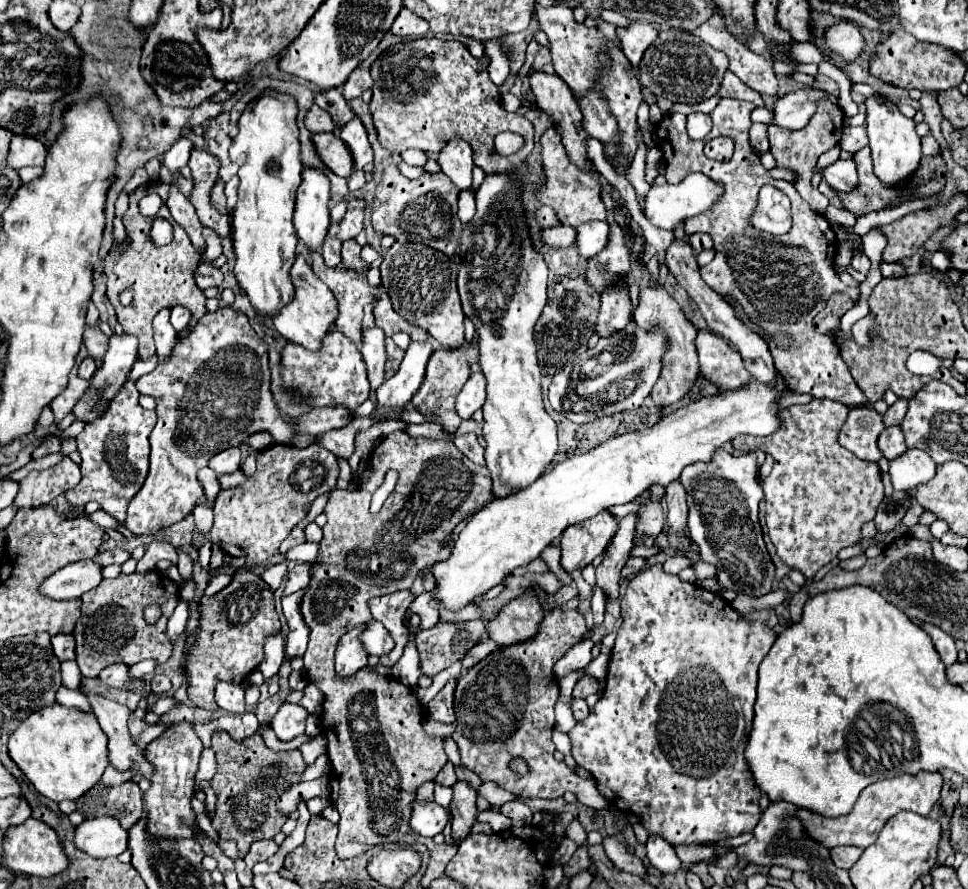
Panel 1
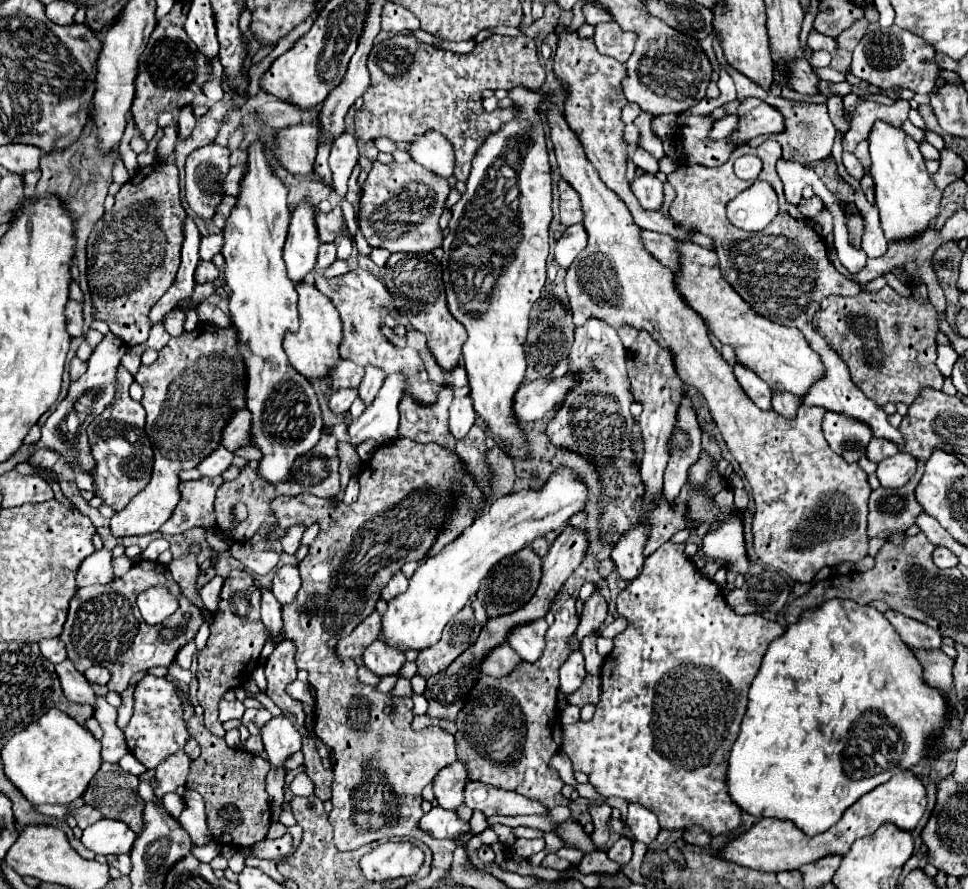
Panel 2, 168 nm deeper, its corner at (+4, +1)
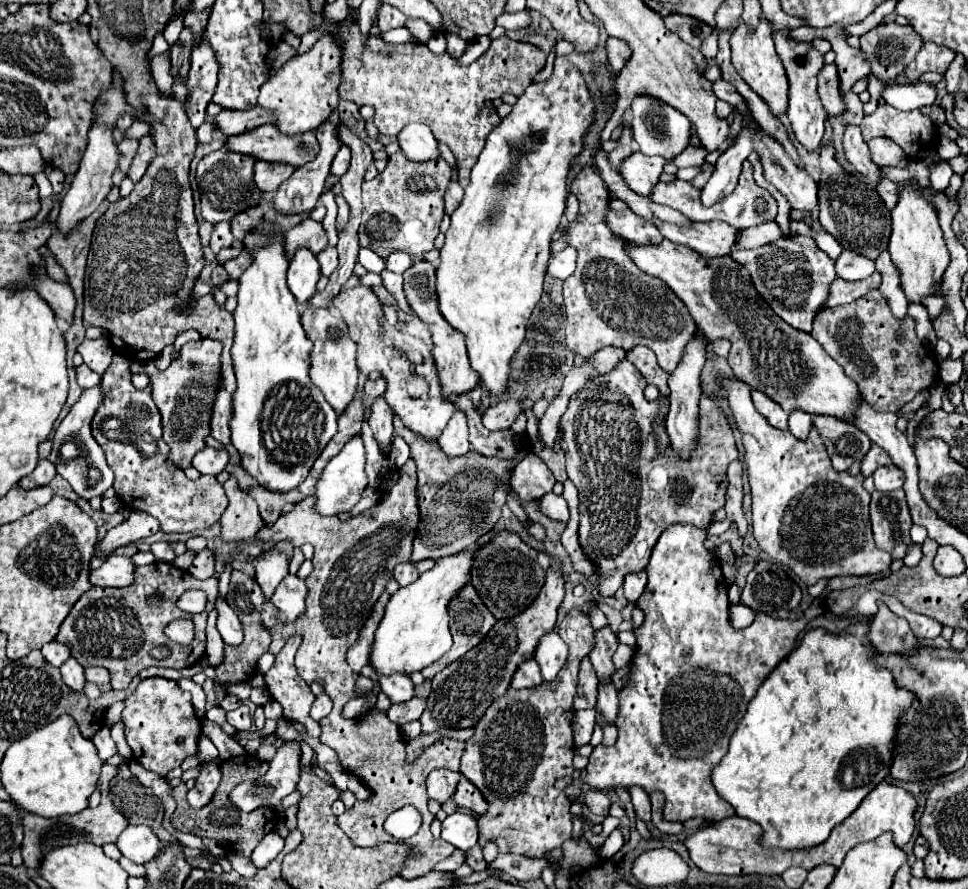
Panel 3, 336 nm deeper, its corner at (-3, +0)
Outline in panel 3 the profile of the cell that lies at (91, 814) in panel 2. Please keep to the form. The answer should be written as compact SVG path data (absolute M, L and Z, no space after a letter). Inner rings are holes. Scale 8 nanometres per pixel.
M104 763L102 765L102 775L97 781L97 787L101 793L100 805L96 809L88 807L86 811L80 811L76 815L64 815L64 817L56 817L56 819L38 819L38 815L24 815L22 817L22 825L24 825L24 841L22 841L22 859L24 859L24 867L28 871L38 873L40 863L44 859L44 855L48 851L52 851L54 847L62 847L62 845L74 845L74 843L94 843L94 845L106 845L106 843L116 843L118 835L128 827L126 817L114 807L114 803L108 797L110 791L110 781L112 777L118 773L118 767Z

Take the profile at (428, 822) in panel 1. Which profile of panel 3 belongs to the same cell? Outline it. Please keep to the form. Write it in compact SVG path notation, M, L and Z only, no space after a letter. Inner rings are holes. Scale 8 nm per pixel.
M452 813L442 821L442 839L456 849L470 849L478 843L476 819L466 813Z

